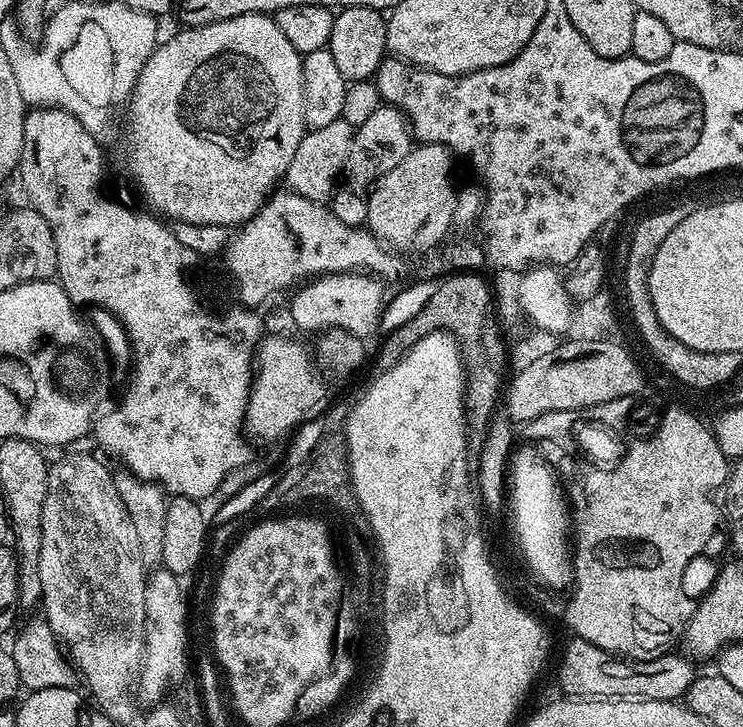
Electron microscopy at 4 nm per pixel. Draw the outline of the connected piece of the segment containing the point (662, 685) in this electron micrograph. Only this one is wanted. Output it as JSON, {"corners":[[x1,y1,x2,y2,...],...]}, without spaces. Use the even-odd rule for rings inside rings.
{"corners":[[572,638,560,664,560,688,568,698,639,698,679,701,697,678,687,655,669,654,653,660,629,660,612,655,590,642]]}

